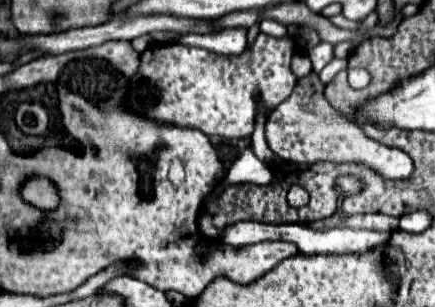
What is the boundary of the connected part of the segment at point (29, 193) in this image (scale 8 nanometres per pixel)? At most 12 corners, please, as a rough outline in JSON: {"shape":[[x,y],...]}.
{"shape":[[31,177],[21,197],[39,211],[59,207],[59,191],[47,177]]}

